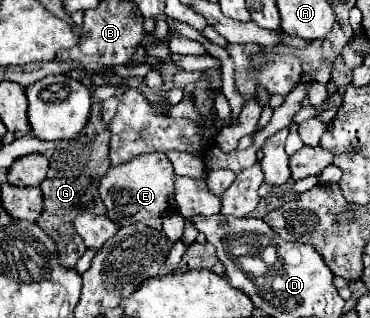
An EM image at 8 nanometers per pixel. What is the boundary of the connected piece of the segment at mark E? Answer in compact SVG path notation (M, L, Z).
M149 153L135 157L127 165L111 167L99 183L101 199L107 199L107 217L119 227L141 221L153 229L161 229L163 217L174 215L177 205L174 200L175 171L165 153Z

